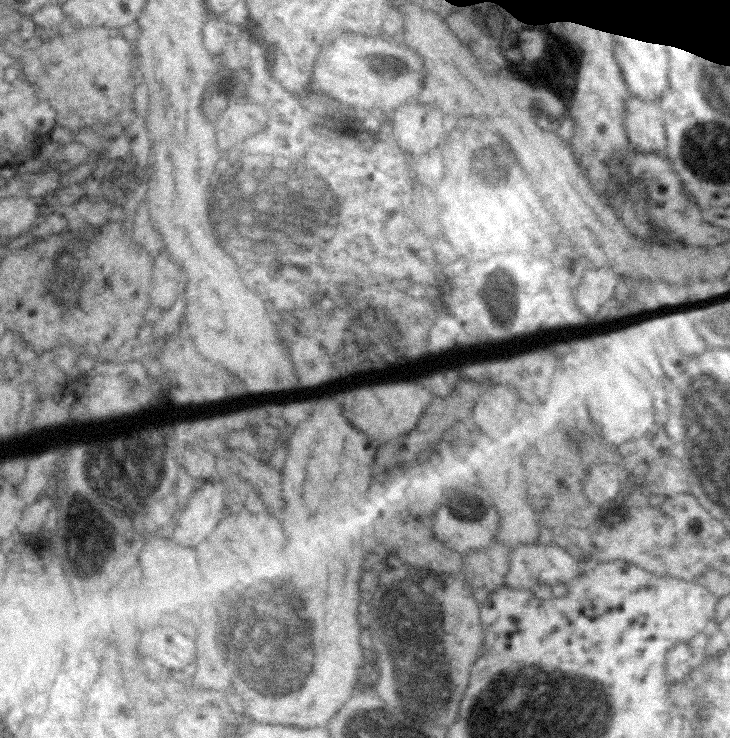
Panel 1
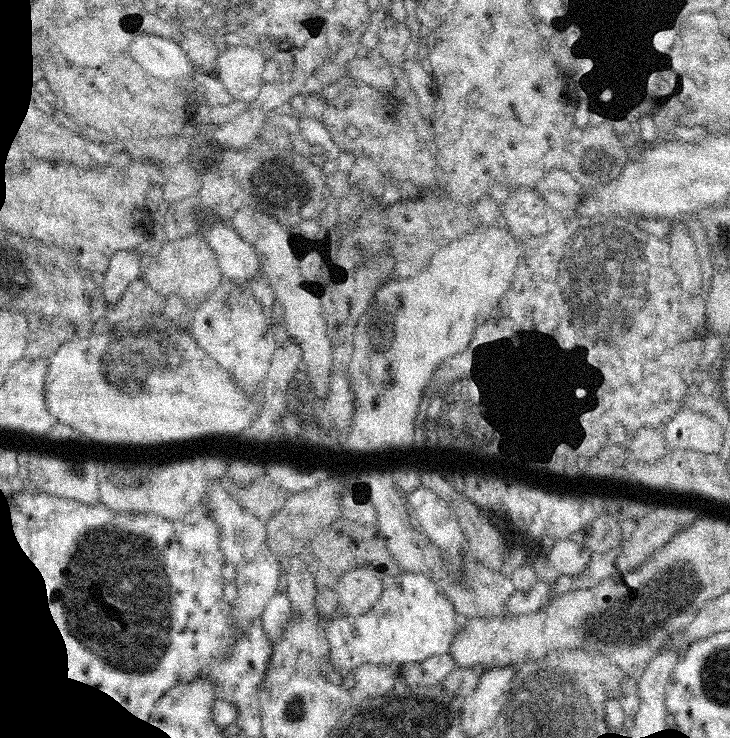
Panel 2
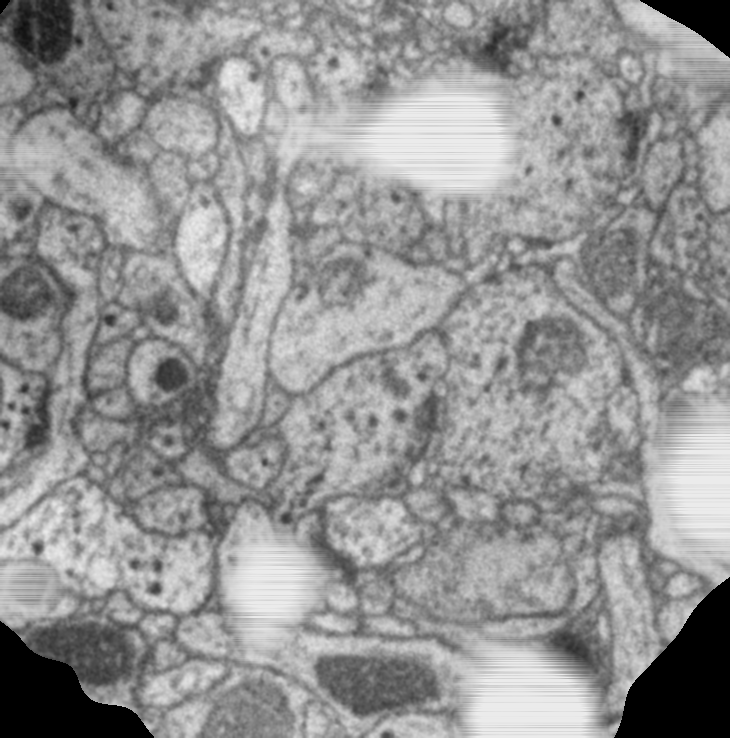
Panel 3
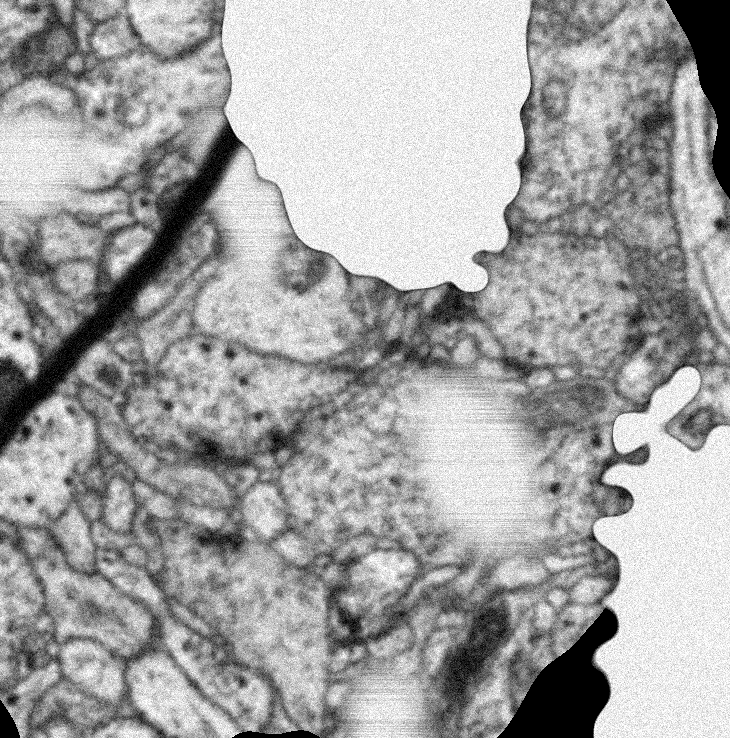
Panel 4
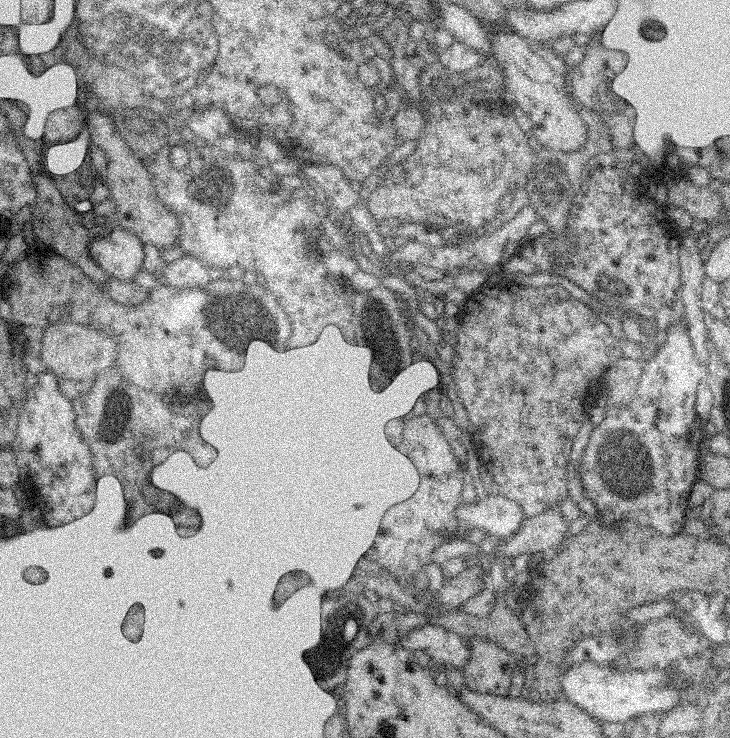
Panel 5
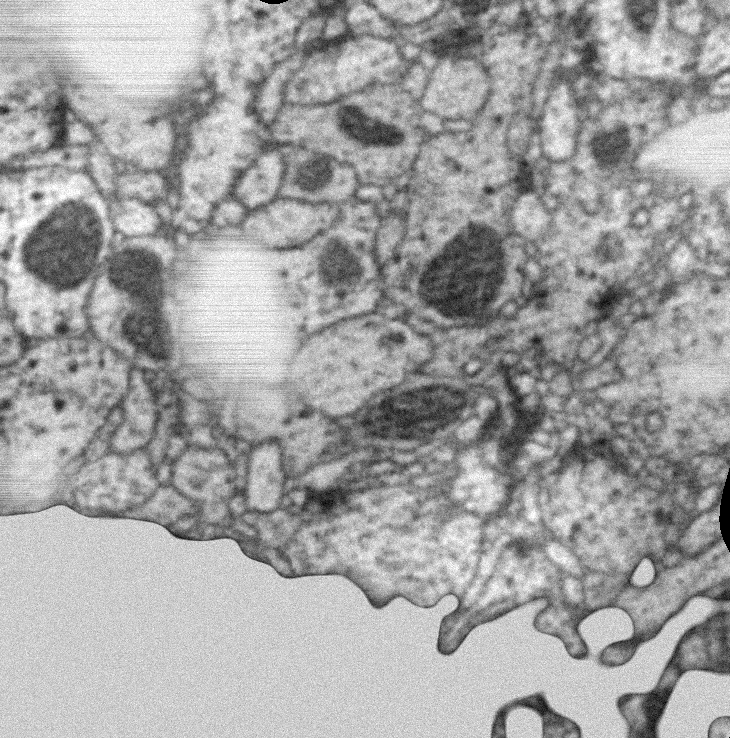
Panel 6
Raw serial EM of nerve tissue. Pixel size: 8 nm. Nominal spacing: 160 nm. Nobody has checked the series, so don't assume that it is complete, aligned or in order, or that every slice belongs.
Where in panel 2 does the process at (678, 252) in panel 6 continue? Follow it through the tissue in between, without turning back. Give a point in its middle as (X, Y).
(239, 69)

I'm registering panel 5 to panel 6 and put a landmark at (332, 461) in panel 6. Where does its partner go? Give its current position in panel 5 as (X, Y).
(445, 447)

